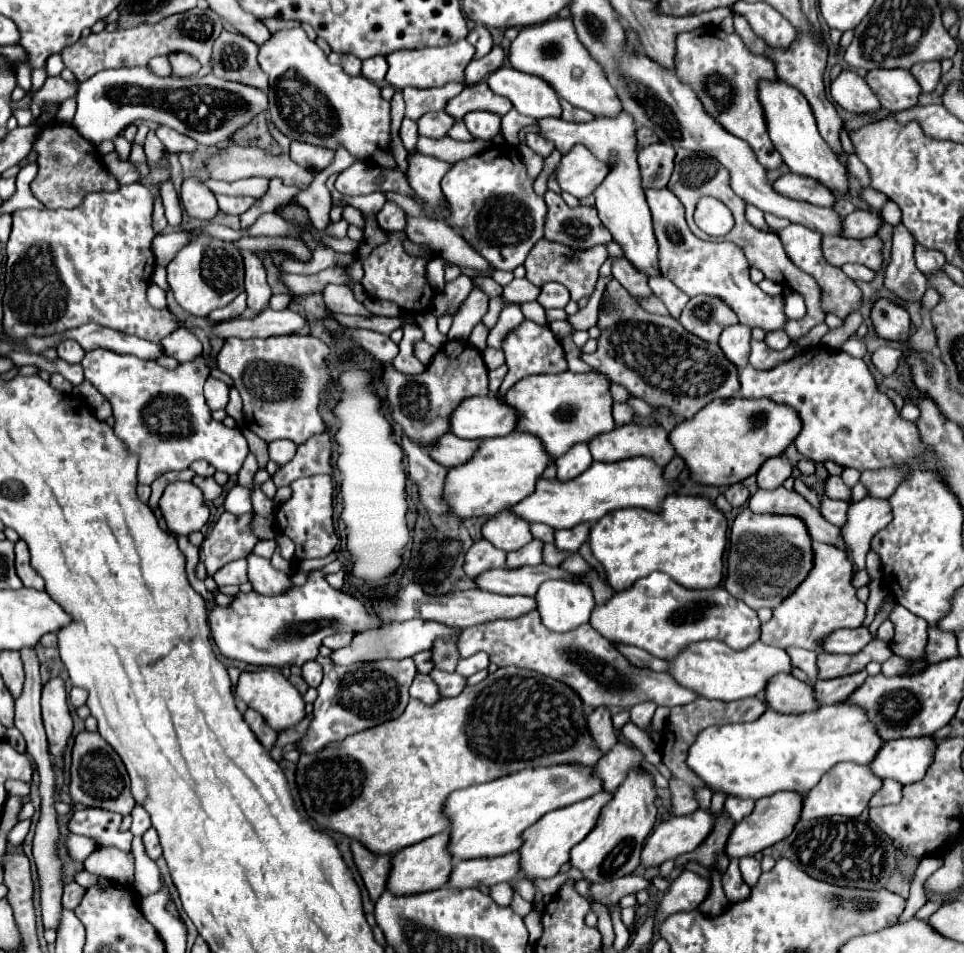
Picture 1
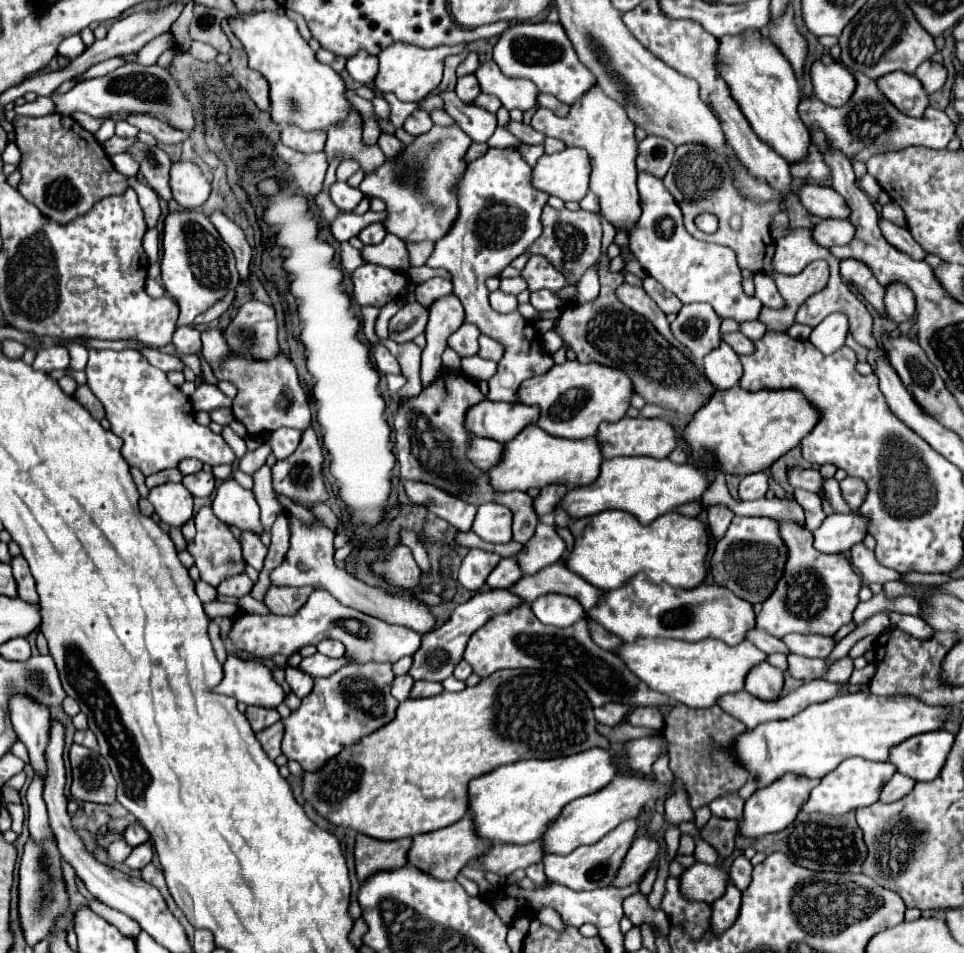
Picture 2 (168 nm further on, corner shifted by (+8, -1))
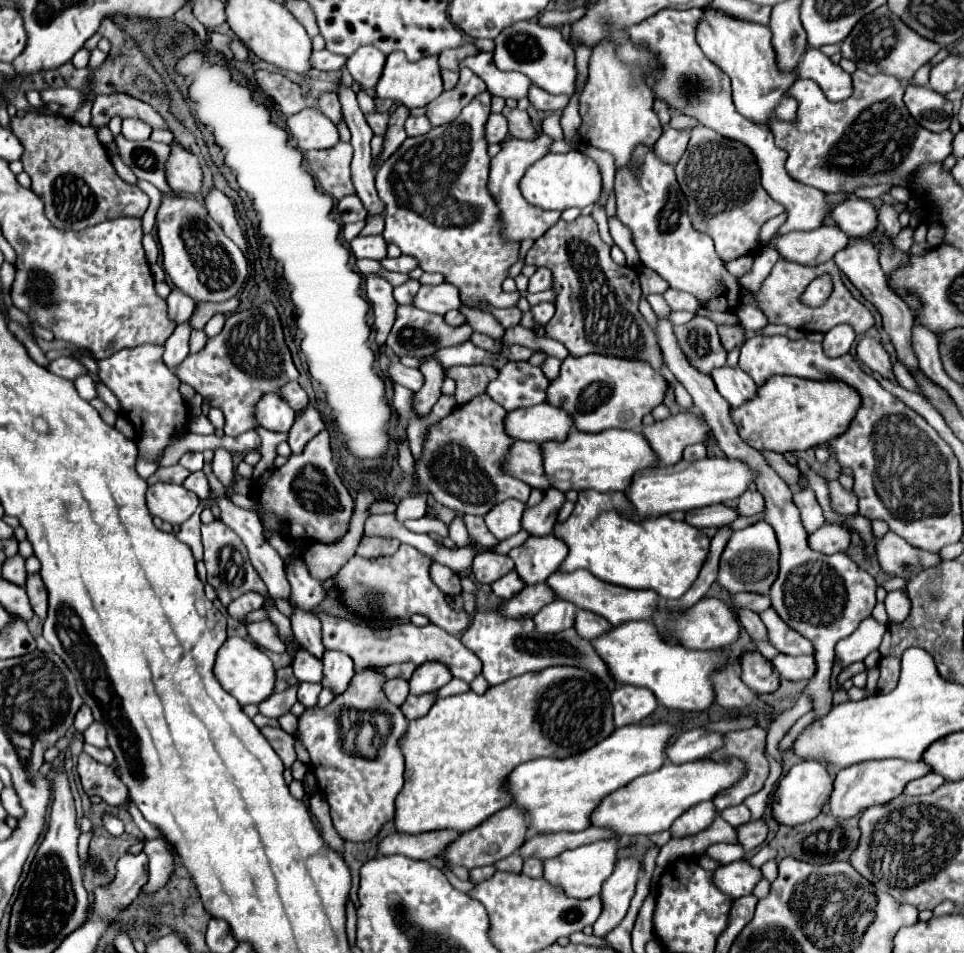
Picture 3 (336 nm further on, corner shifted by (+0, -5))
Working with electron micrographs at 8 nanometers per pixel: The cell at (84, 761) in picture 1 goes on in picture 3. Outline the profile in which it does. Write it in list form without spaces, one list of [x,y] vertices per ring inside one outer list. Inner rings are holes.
[[[81,752],[77,772],[87,796],[99,796],[109,806],[121,806],[127,800],[127,788],[117,778],[113,766],[105,766]]]

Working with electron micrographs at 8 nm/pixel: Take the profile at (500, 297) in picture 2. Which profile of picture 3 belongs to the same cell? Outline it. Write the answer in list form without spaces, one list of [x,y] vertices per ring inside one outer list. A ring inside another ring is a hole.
[[[481,92],[471,100],[467,108],[455,118],[451,126],[433,128],[425,136],[407,138],[379,168],[375,176],[375,188],[385,202],[385,230],[387,244],[397,244],[403,254],[415,256],[425,272],[441,272],[447,282],[455,284],[465,304],[487,300],[495,308],[511,308],[519,302],[519,292],[507,294],[501,290],[501,282],[507,278],[507,270],[517,262],[519,244],[505,244],[501,236],[499,208],[487,192],[489,156],[483,128],[491,112],[491,94]]]

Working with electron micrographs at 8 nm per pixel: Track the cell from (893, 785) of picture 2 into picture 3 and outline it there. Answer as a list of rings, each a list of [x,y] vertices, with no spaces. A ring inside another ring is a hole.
[[[927,774],[923,778],[917,778],[917,780],[911,780],[903,794],[909,794],[909,796],[917,796],[917,794],[927,794],[927,792],[933,792],[937,786],[941,786],[945,780],[939,776],[939,774]]]

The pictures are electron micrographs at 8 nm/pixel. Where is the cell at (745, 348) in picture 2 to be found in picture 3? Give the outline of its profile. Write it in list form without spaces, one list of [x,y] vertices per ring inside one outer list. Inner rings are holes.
[[[719,326],[719,336],[725,350],[731,352],[745,340],[745,330],[741,326]]]

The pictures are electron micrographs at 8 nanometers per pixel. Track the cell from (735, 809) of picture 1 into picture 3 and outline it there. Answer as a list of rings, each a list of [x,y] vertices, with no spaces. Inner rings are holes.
[[[739,804],[739,806],[731,806],[731,808],[723,810],[723,812],[721,812],[721,816],[723,816],[723,818],[725,818],[733,828],[737,828],[737,826],[741,826],[741,824],[749,822],[751,812],[749,812],[749,808],[747,808],[745,804]]]

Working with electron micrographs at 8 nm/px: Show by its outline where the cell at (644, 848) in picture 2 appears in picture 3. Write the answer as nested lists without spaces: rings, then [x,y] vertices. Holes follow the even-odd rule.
[[[621,858],[617,862],[617,868],[613,870],[611,878],[603,884],[601,898],[603,898],[603,912],[599,920],[593,924],[595,936],[605,936],[609,930],[613,930],[625,916],[629,902],[635,894],[635,886],[639,880],[643,864],[639,858]]]

